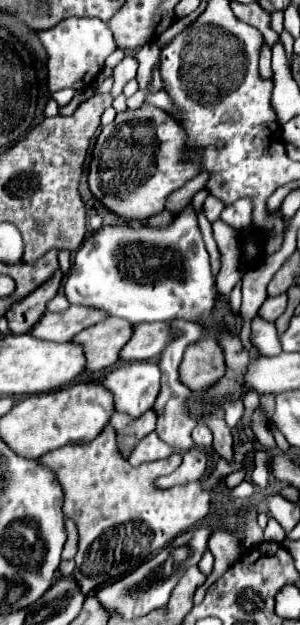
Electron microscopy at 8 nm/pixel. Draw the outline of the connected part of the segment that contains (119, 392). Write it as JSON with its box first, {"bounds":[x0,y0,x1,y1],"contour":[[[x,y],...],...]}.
{"bounds":[101,362,161,418],"contour":[[[127,362],[111,370],[101,386],[113,394],[115,412],[135,418],[151,410],[159,392],[159,378],[161,372],[153,362]]]}

